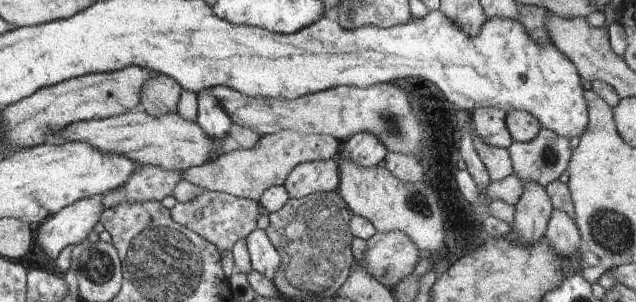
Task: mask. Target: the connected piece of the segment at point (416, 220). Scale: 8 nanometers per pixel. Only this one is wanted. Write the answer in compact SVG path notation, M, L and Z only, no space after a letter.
M340 156L340 197L351 206L354 213L365 217L374 225L376 232L402 231L415 242L420 251L428 251L432 258L444 247L443 211L438 207L436 193L428 183L404 183L380 165L364 167L356 161L346 161Z

